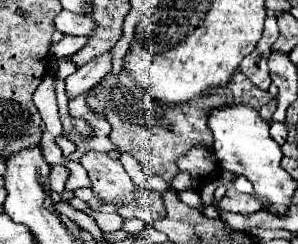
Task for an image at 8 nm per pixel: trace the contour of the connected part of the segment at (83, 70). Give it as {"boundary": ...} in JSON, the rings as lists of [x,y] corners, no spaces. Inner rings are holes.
{"boundary":[[[105,51],[105,53],[97,55],[97,59],[91,59],[89,63],[81,65],[77,69],[77,73],[73,73],[73,75],[69,75],[65,79],[69,99],[75,97],[75,95],[85,93],[89,89],[93,89],[111,71],[111,67],[113,67],[113,63],[111,63],[111,51]]]}

